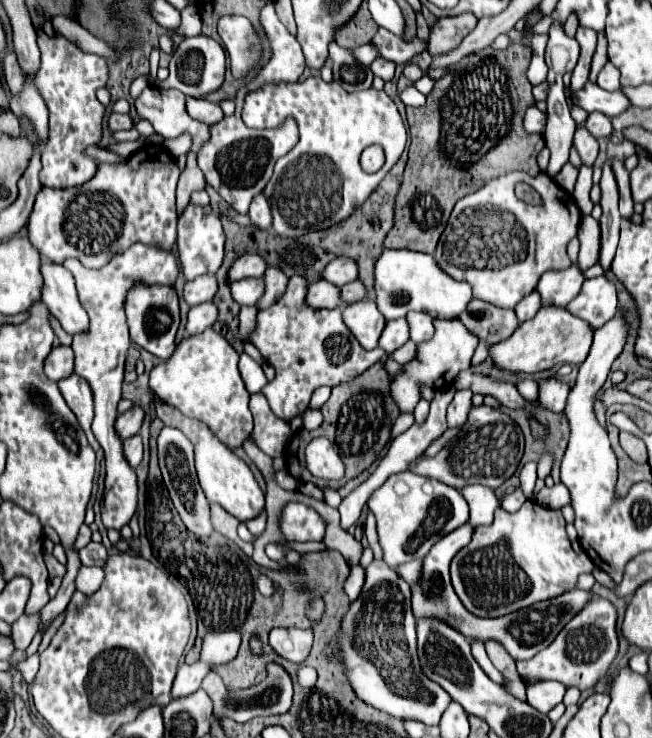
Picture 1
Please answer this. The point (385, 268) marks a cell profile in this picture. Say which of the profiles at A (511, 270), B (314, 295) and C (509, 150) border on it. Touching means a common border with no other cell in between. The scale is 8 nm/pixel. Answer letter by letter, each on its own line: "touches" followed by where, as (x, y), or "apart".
A: touches (453, 277)
B: apart
C: touches (410, 249)

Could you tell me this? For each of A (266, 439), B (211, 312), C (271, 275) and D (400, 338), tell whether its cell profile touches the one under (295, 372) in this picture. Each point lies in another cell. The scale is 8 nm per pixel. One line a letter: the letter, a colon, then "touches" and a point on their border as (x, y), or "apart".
A: touches (268, 404)
B: apart
C: touches (279, 298)
D: touches (384, 350)

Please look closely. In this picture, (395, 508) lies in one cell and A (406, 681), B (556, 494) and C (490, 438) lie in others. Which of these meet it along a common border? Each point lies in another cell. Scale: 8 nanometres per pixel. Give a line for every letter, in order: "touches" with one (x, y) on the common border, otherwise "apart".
A: touches (388, 565)
B: apart
C: touches (435, 479)

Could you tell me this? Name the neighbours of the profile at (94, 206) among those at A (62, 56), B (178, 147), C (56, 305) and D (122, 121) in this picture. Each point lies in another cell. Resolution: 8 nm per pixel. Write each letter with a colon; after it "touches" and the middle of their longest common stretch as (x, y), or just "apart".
A: touches (74, 187)
B: touches (168, 152)
C: touches (52, 261)
D: apart

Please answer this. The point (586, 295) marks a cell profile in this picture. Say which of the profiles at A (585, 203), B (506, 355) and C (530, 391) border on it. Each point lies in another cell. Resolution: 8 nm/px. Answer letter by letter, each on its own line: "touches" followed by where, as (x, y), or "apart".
A: apart
B: touches (579, 317)
C: apart

